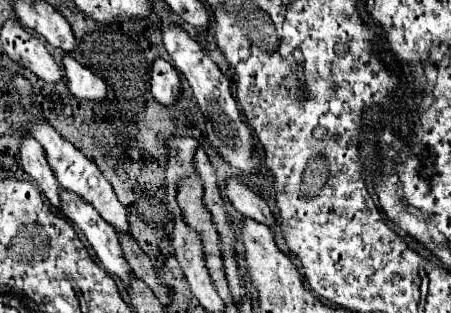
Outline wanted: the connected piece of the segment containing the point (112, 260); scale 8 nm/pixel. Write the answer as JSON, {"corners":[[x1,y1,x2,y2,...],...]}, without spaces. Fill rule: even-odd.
{"corners":[[60,187,58,195,60,195,60,207,58,207,60,213,68,217,76,227,80,227,80,231,86,235,88,243,96,251,102,267,112,275,120,277,122,283,128,283,128,275,132,269,128,267,122,255,116,231,110,227,110,223,106,223,92,205,84,203,84,199,72,195,68,189]]}

